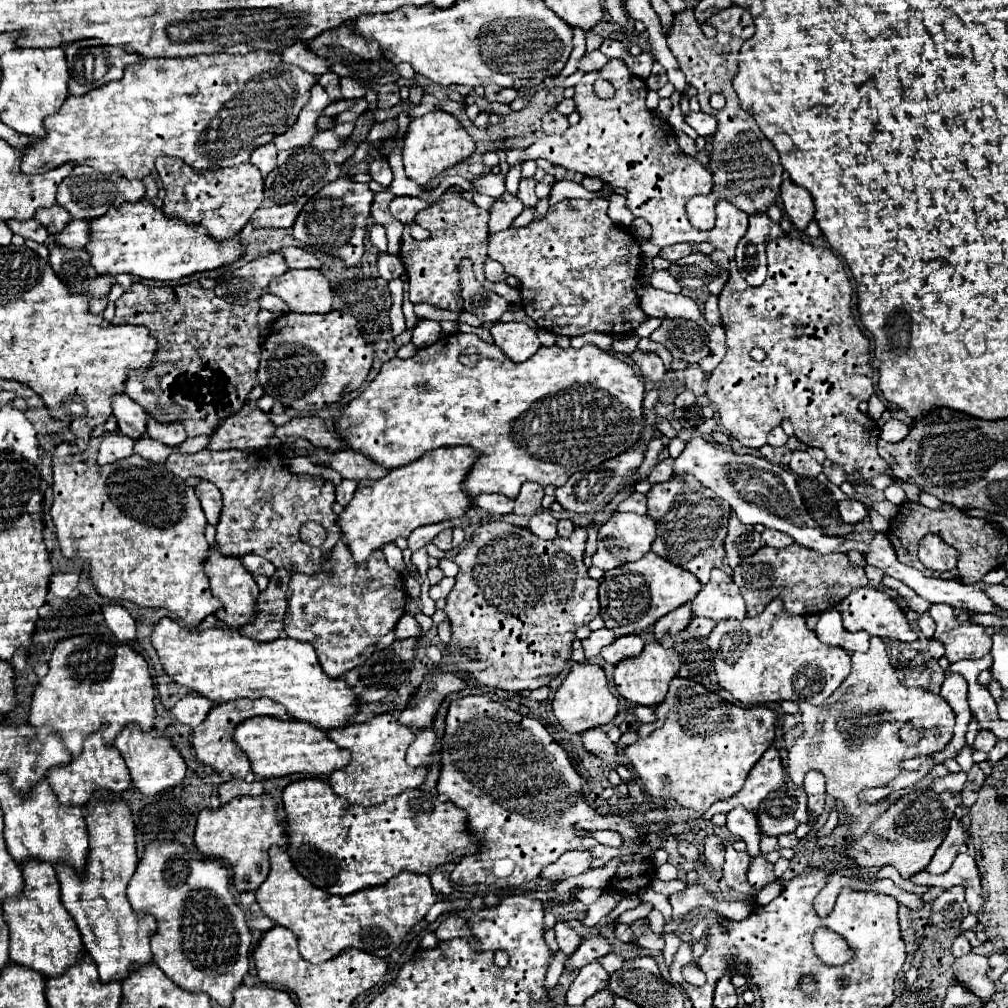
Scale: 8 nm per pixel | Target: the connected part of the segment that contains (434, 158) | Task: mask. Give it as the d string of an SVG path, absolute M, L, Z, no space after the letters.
M431 111L431 113L423 115L423 117L411 119L409 129L403 135L403 139L399 139L397 133L393 133L387 139L381 141L381 153L385 153L385 157L387 157L395 147L399 147L399 143L401 143L405 175L411 181L419 183L419 185L425 185L429 179L439 175L443 169L447 169L447 167L463 161L471 153L475 153L473 139L461 127L461 123L451 113L447 113L447 111Z

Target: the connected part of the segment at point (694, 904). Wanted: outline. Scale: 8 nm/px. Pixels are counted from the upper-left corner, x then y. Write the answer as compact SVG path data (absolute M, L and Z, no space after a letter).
M699 883L687 885L685 891L669 895L669 903L673 905L673 919L669 925L665 925L665 931L677 931L679 921L693 909L715 909L717 905L717 901L709 895L709 891Z

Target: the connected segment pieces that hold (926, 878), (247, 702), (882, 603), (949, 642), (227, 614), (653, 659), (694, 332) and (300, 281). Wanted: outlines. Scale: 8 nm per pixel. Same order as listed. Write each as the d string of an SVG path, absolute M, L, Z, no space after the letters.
M957 855L951 869L947 873L941 875L931 875L927 871L915 873L915 877L911 877L911 881L915 885L927 885L927 887L939 887L939 889L947 889L951 885L965 885L967 887L967 903L973 915L979 915L983 897L981 897L981 877L979 877L979 869L975 865L975 859L971 855Z
M241 699L241 701L231 701L231 703L221 703L217 707L213 707L209 711L209 715L205 717L205 721L193 729L193 749L197 753L197 759L209 767L213 767L217 773L231 773L235 779L245 779L245 775L251 771L249 767L249 759L245 757L245 753L241 749L237 749L237 745L233 743L233 729L249 719L249 717L257 717L257 715L271 715L277 719L289 719L287 711L277 705L271 699Z
M859 587L853 593L849 593L843 601L841 609L843 625L849 631L869 631L871 635L877 637L889 637L889 639L899 639L899 641L915 641L917 633L911 629L905 611L899 607L897 599L891 597L885 589L875 589L875 587Z
M931 605L929 613L937 623L935 639L945 645L945 657L949 663L981 659L991 652L992 639L985 633L983 625L975 625L971 621L957 623L951 605Z
M211 547L207 559L203 561L203 567L205 567L205 573L211 583L211 593L223 595L223 607L215 611L217 619L221 619L223 623L227 623L231 627L241 627L241 625L249 623L249 619L253 617L253 611L255 611L255 599L259 595L259 589L257 589L253 575L243 567L241 559L225 557L217 549Z
M657 641L645 643L645 649L641 651L641 655L625 659L625 661L619 661L615 665L615 687L617 687L617 693L621 697L625 697L633 705L655 707L655 705L659 705L665 699L669 681L679 673L679 665L681 665L681 661L679 661L679 653L677 651L663 649Z
M663 317L661 325L649 335L651 341L667 345L673 357L687 363L699 363L709 355L709 335L701 325L689 319Z
M287 269L269 283L269 293L281 297L295 313L331 311L331 287L319 269Z

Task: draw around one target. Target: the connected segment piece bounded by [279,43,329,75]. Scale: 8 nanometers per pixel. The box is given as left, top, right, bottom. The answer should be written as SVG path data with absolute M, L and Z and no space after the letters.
M297 43L297 45L291 45L289 49L283 49L279 51L283 61L285 63L291 63L291 65L297 65L301 67L303 71L307 73L313 73L313 75L321 75L321 73L327 73L329 65L325 65L325 61L321 61L319 57L315 57L307 47L305 43Z

